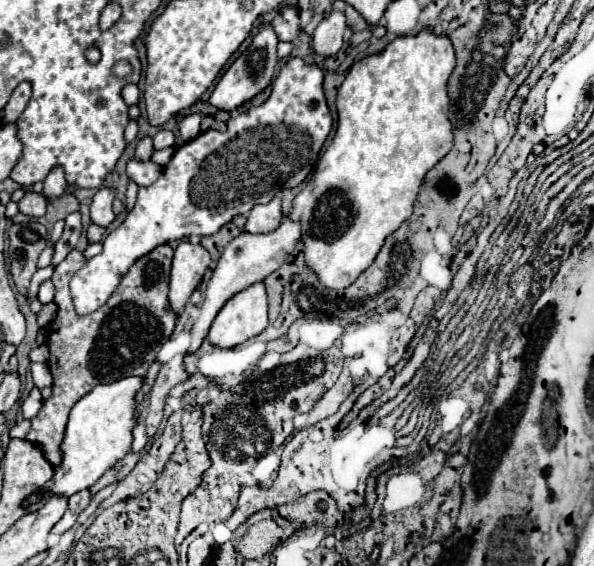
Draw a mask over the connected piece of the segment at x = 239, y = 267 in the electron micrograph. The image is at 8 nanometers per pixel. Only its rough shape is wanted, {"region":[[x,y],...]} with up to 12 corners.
{"region":[[289,217],[225,247],[191,327],[195,353],[221,307],[277,271],[301,237]]}

